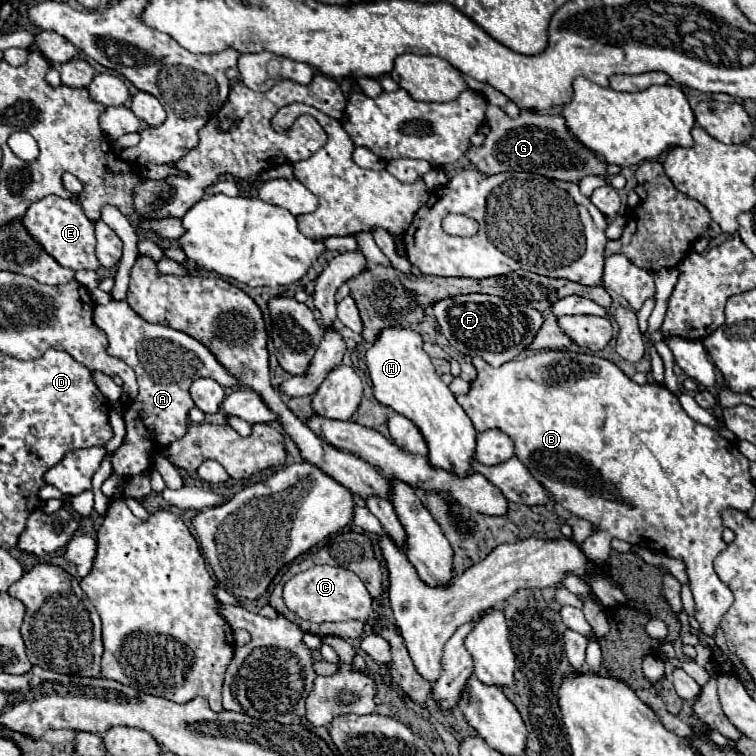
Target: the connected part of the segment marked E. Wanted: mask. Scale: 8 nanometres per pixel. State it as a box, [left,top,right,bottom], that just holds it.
[23,195,101,271]

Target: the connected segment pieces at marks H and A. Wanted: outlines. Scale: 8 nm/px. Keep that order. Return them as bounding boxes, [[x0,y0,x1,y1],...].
[[365,327,477,477],[93,299,237,477]]

